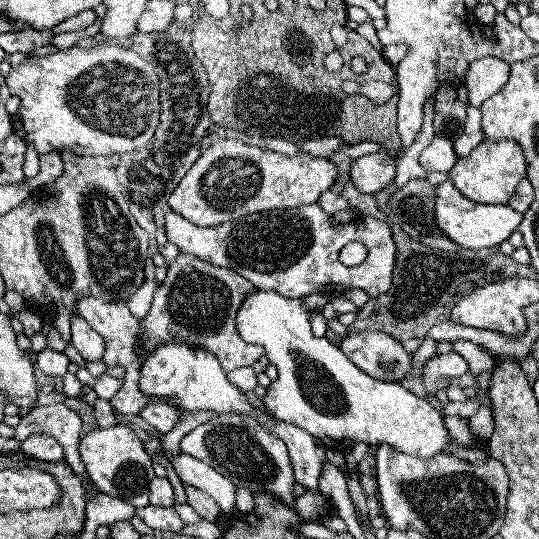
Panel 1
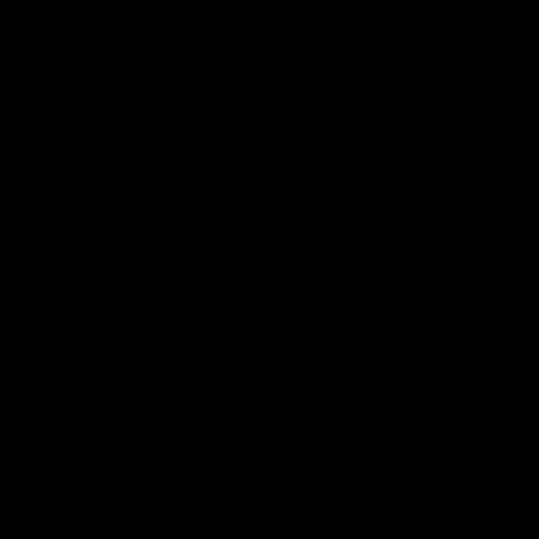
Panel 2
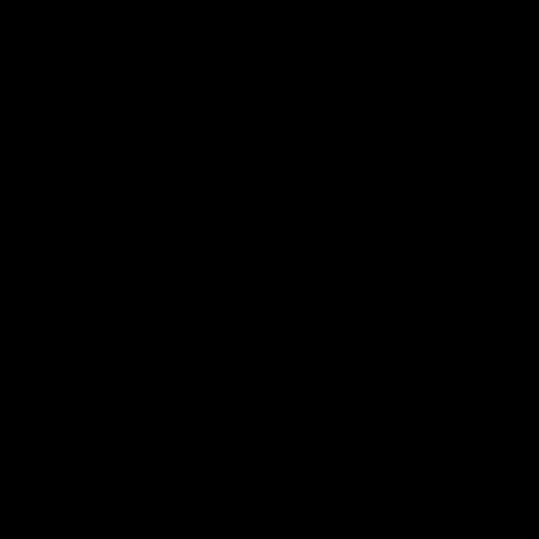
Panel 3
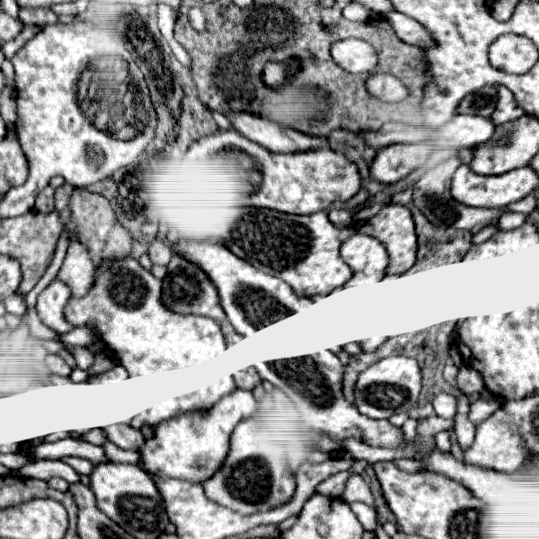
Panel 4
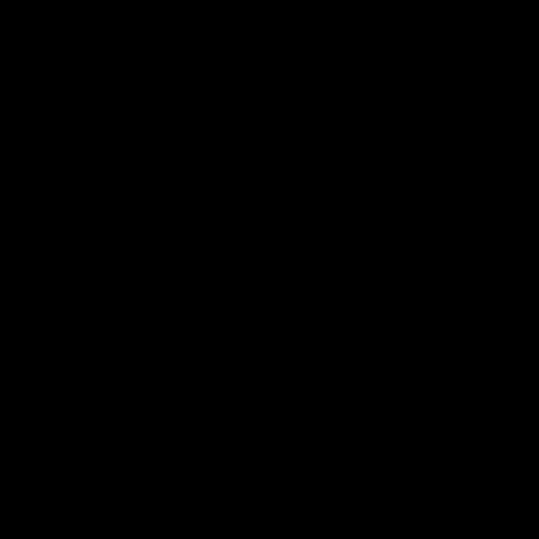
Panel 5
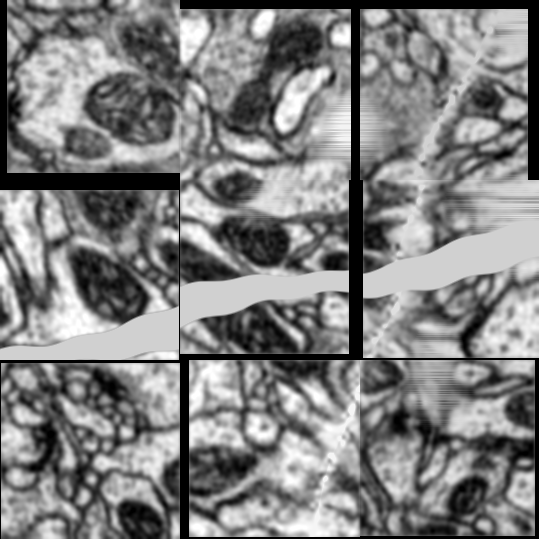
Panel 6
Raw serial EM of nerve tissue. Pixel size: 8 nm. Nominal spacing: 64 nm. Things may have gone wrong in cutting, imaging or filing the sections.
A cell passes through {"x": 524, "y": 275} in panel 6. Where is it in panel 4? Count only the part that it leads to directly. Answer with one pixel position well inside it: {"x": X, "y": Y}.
{"x": 512, "y": 221}

